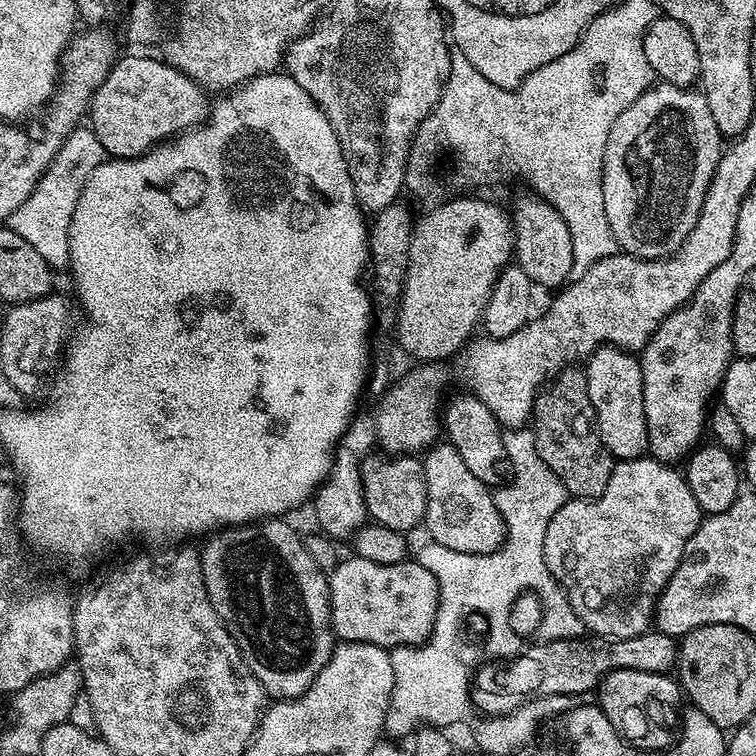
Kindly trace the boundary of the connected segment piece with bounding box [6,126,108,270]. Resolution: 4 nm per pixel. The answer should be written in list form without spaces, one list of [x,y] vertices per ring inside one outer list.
[[[78,126],[64,139],[63,145],[44,171],[38,185],[31,191],[30,197],[26,198],[6,221],[7,227],[34,246],[34,250],[37,250],[54,270],[62,267],[65,269],[69,265],[69,228],[73,212],[80,203],[81,192],[90,174],[104,163],[107,156],[91,127]]]

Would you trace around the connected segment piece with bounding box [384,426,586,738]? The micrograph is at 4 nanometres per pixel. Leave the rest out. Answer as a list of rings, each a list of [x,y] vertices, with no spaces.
[[[531,427],[513,428],[505,431],[506,454],[512,463],[512,475],[507,484],[497,487],[494,495],[496,505],[504,519],[505,538],[496,552],[489,556],[462,554],[458,550],[450,550],[441,544],[425,542],[420,548],[418,562],[434,574],[440,591],[438,614],[432,627],[432,634],[419,646],[393,648],[392,665],[394,666],[394,690],[388,713],[384,719],[384,732],[389,737],[411,737],[421,726],[451,729],[451,724],[464,720],[468,711],[473,711],[472,693],[474,670],[489,658],[511,658],[521,651],[522,640],[512,628],[512,607],[516,599],[524,592],[534,592],[540,597],[542,619],[538,629],[545,640],[577,640],[585,635],[586,629],[582,618],[574,614],[564,587],[550,574],[544,561],[544,543],[546,542],[546,526],[550,526],[550,518],[558,514],[558,510],[569,499],[568,491],[558,482],[554,470],[542,462],[536,449],[536,439]]]

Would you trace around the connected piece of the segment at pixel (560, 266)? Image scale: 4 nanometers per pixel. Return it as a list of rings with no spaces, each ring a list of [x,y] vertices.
[[[535,194],[529,196],[520,196],[516,200],[516,205],[511,205],[510,215],[512,218],[512,227],[514,229],[514,260],[528,277],[531,278],[533,285],[551,290],[559,290],[569,283],[573,275],[572,267],[576,264],[577,245],[573,244],[570,238],[570,230],[558,210],[554,210],[545,200],[540,199]]]

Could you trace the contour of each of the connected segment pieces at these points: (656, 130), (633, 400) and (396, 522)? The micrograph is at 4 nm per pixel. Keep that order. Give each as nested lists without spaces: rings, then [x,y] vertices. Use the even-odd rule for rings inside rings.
[[[663,82],[653,83],[633,104],[626,106],[626,110],[622,110],[622,114],[618,114],[618,122],[614,122],[614,126],[610,126],[610,138],[606,138],[602,194],[606,206],[606,222],[610,222],[610,230],[614,234],[621,253],[636,256],[639,260],[660,260],[664,256],[673,256],[679,250],[682,242],[686,242],[686,238],[694,230],[700,217],[700,211],[706,198],[706,190],[714,178],[716,167],[720,161],[722,151],[722,143],[720,144],[720,142],[722,142],[722,135],[718,126],[715,125],[713,115],[710,114],[710,106],[706,106],[704,93],[692,86],[679,88]]]
[[[605,346],[596,349],[586,361],[588,393],[594,406],[596,428],[606,450],[617,461],[636,460],[648,452],[646,402],[642,400],[642,366],[631,352]]]
[[[365,455],[360,462],[368,515],[377,524],[405,534],[412,534],[416,527],[419,529],[423,525],[428,505],[424,465],[415,455],[379,455],[368,457]]]

